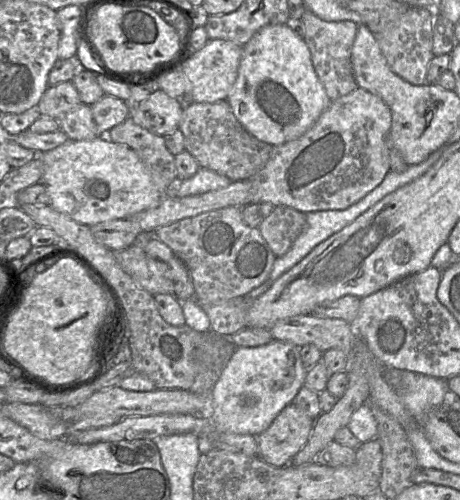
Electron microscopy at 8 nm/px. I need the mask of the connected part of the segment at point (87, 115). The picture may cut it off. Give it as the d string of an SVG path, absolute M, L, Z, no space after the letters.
M80 103L66 112L63 117L56 119L60 130L68 136L69 140L93 140L99 136L91 106Z

